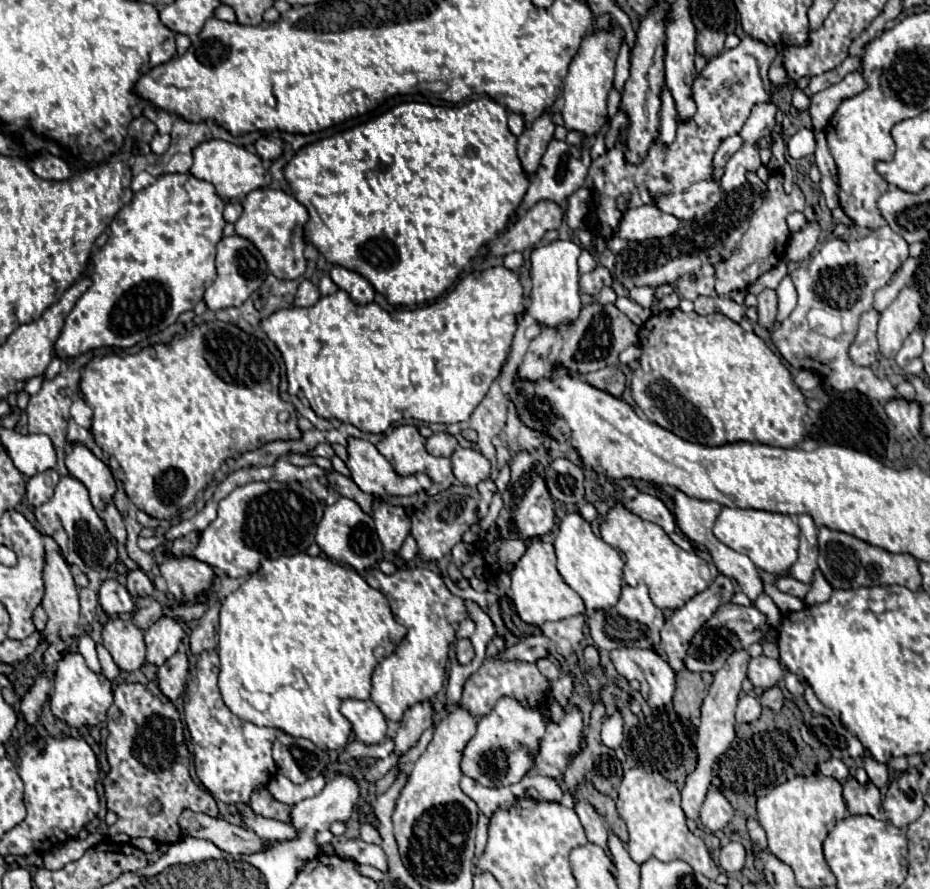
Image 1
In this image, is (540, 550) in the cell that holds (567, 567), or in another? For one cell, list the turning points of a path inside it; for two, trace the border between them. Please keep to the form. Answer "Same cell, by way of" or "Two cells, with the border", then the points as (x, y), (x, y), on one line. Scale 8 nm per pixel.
Two cells, with the border (551, 540), (556, 552), (558, 573), (564, 579), (565, 584), (569, 585), (573, 592), (580, 595), (581, 600), (584, 601), (587, 614)

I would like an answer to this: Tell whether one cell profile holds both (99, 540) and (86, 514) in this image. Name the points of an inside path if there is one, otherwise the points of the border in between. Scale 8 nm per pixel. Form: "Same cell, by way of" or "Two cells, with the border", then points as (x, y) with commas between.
Same cell, by way of (96, 526)

